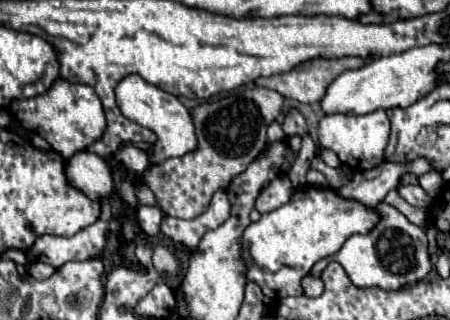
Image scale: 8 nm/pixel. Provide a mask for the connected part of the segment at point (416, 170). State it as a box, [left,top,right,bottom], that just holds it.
[335,158,431,208]

